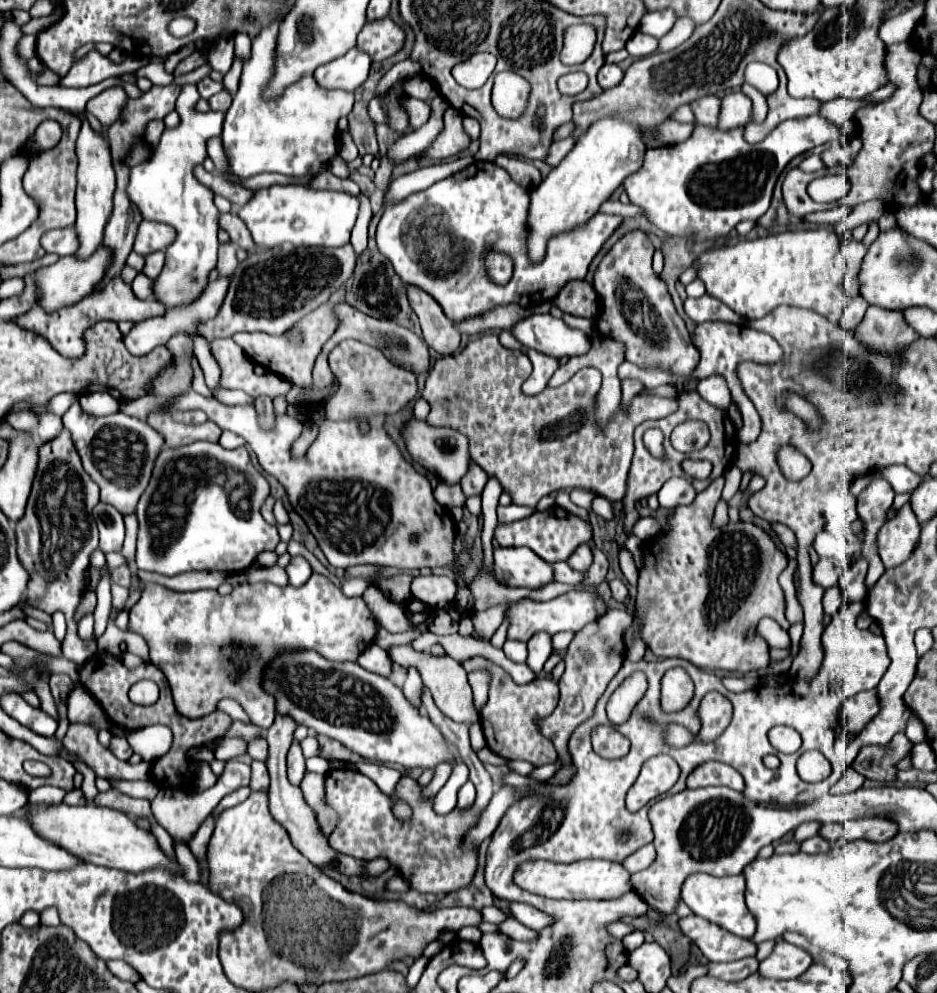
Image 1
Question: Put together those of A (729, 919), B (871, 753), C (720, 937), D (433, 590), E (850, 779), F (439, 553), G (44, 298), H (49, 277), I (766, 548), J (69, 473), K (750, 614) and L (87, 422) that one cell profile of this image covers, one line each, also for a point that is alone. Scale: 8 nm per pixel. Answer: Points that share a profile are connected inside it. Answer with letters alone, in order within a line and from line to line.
A
B
C
D
E
F
G H
I K
J
L

